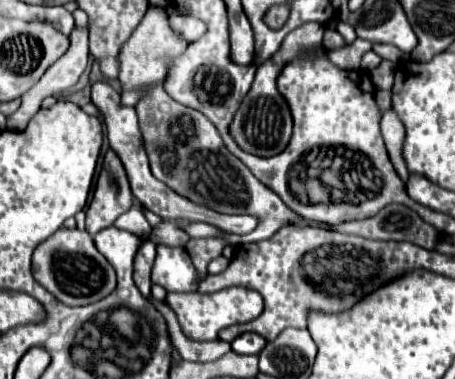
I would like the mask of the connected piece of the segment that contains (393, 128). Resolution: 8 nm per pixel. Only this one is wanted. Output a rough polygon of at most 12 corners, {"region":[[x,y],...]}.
{"region":[[386,111],[380,121],[390,161],[406,183],[408,169],[402,159],[404,127]]}

